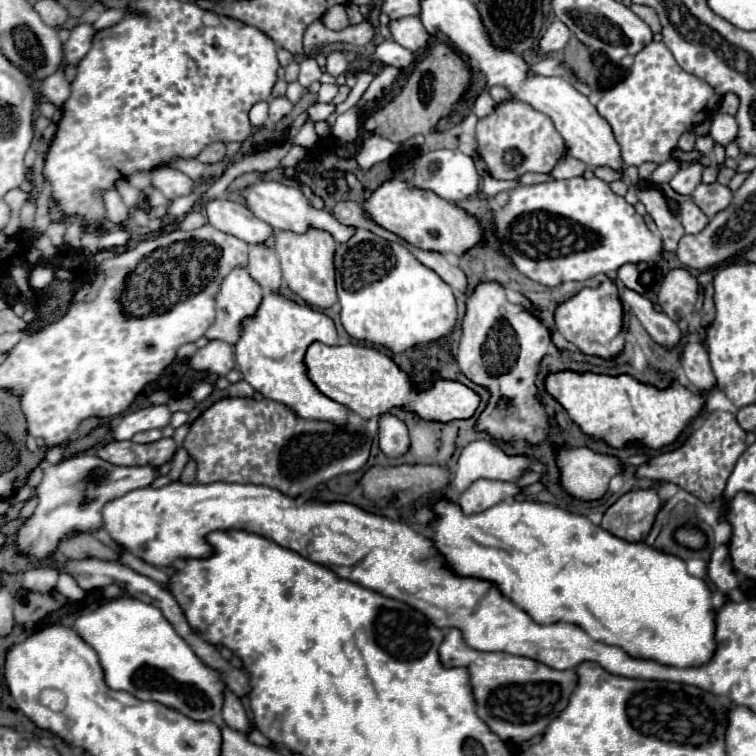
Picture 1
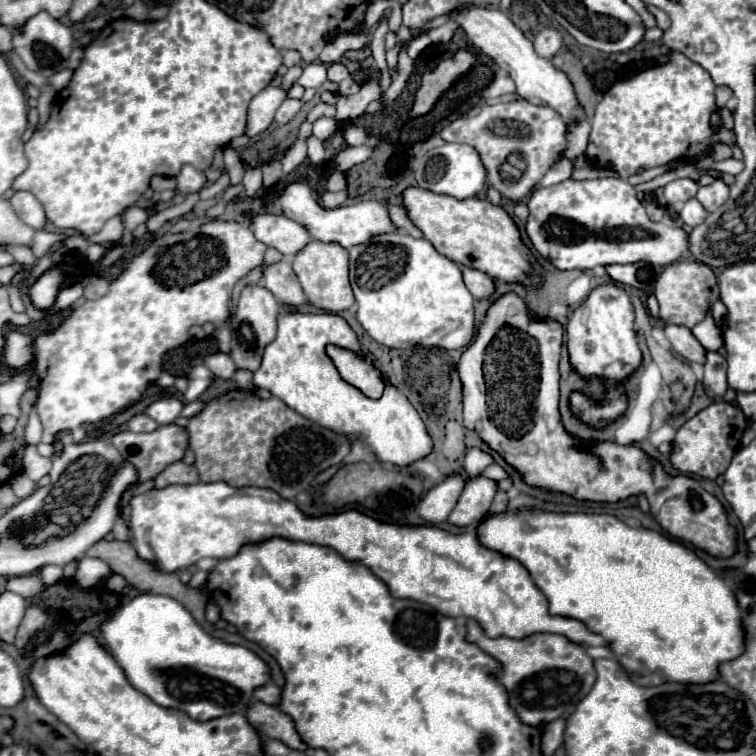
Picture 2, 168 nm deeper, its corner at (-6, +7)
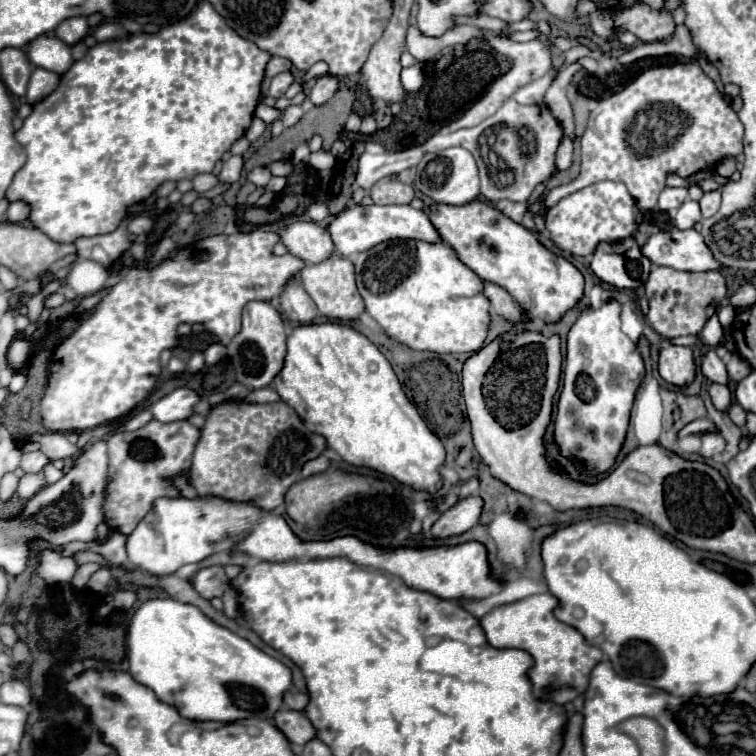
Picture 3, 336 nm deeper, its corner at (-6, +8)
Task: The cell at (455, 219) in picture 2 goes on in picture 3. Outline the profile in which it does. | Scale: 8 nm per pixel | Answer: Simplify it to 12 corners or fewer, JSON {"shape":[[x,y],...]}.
{"shape":[[486,202],[432,204],[442,240],[528,316],[560,322],[584,276]]}

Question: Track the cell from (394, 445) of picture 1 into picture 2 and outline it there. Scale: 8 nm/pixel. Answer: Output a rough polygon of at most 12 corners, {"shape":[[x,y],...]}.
{"shape":[[278,315],[254,385],[310,421],[366,439],[382,463],[426,457],[410,401],[372,401],[328,343],[362,353],[340,315]]}

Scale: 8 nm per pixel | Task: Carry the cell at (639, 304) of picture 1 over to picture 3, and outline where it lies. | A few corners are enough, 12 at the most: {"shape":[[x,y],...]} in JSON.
{"shape":[[714,350],[702,358],[702,372],[716,384],[730,384]]}

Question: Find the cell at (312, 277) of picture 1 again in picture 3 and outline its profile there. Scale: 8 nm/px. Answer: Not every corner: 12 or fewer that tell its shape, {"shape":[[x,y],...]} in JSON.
{"shape":[[340,254],[300,272],[320,314],[348,322],[364,300]]}

